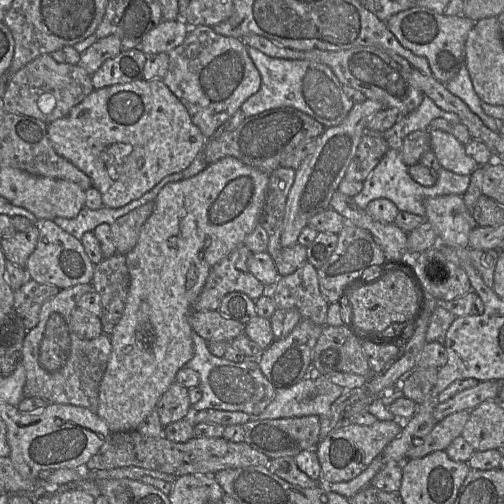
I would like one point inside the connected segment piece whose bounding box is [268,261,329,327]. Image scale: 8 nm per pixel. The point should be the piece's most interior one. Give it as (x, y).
(300, 290)

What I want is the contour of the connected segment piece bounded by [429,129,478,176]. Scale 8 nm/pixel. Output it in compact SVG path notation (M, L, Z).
M429 130L431 149L441 167L458 175L470 176L478 165L467 155L463 145L453 135L442 130Z

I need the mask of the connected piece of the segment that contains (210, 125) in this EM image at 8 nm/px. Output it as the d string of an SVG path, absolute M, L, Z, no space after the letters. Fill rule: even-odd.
M212 27L189 28L183 43L169 53L169 66L162 79L187 109L192 122L206 139L232 117L261 87L261 76L239 38L217 34Z

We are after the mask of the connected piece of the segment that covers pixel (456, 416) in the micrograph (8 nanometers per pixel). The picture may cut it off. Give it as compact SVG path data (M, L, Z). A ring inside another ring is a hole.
M462 410L445 417L421 441L413 445L406 454L406 460L423 458L435 451L445 451L451 442L462 434L470 417L470 411Z

